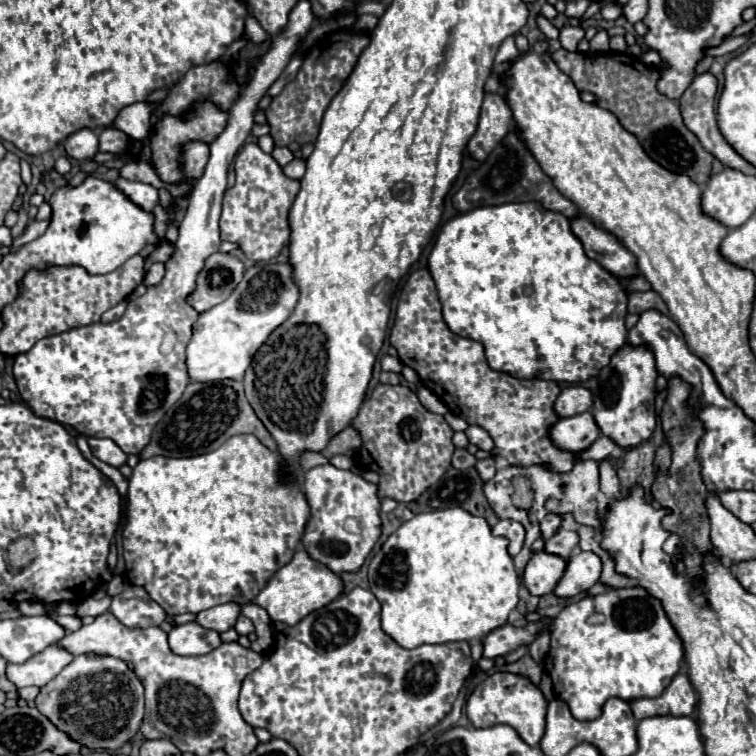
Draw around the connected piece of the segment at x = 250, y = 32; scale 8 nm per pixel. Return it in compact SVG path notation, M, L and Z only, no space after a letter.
M249 16L245 22L244 34L242 36L244 39L254 42L254 43L263 43L268 39L268 34L262 29L261 25L254 19Z

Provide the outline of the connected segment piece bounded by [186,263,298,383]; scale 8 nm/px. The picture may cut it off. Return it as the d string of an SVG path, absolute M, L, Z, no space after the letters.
M288 263L254 265L246 269L244 279L232 295L220 305L204 311L194 323L194 333L186 347L186 369L190 381L242 381L254 353L268 339L268 335L290 317L296 301L298 289L292 281L292 269Z

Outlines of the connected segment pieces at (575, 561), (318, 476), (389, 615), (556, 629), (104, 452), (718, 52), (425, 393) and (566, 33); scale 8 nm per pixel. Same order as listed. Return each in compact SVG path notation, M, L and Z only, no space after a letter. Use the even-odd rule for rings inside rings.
M580 551L578 555L570 555L566 571L554 589L554 595L568 599L588 591L600 579L600 571L602 563L596 553Z
M324 465L304 473L302 489L310 505L310 521L306 523L306 533L302 537L308 555L328 565L334 573L358 571L380 537L382 523L380 523L378 487L366 481L362 475L336 469L334 465ZM348 517L354 517L362 523L362 533L352 535L344 531L344 521Z
M444 509L444 511L432 511L432 513L420 513L414 515L410 521L402 523L400 529L396 533L392 533L388 537L388 541L382 545L382 549L372 557L370 565L368 565L368 583L370 583L370 591L376 595L376 599L382 605L382 631L386 635L390 635L394 641L398 641L398 645L402 645L404 649L414 649L420 647L424 643L448 643L448 641L480 641L484 639L490 631L502 627L510 615L510 611L516 609L518 605L518 589L520 589L520 579L514 571L514 563L512 557L506 551L508 539L506 537L494 537L486 519L484 517L474 517L464 509Z
M642 587L632 589L608 589L602 595L582 597L576 603L566 605L558 617L550 623L550 651L544 659L544 669L552 679L554 695L570 707L574 719L590 721L600 715L602 705L610 697L634 701L642 697L658 697L674 679L684 659L684 645L674 625L670 623L662 603ZM592 615L600 615L600 621L590 621Z
M90 437L88 445L94 453L94 457L98 457L100 461L112 465L112 467L122 467L128 459L128 455L112 441L112 439L98 439L98 437Z
M747 33L737 37L731 37L723 41L717 47L710 47L705 50L705 56L723 56L725 54L734 52L743 45L745 45L751 38L751 34Z
M418 385L418 399L420 399L420 403L422 403L428 411L432 411L432 413L440 413L440 415L448 413L448 407L446 407L430 389L426 389L426 387L422 387L422 385Z
M564 27L560 29L560 41L566 51L576 51L578 43L584 39L584 29L582 27Z

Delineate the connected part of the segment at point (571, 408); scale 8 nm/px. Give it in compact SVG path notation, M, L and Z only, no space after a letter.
M564 387L554 403L554 411L558 417L572 417L588 411L592 407L592 395L584 387Z

